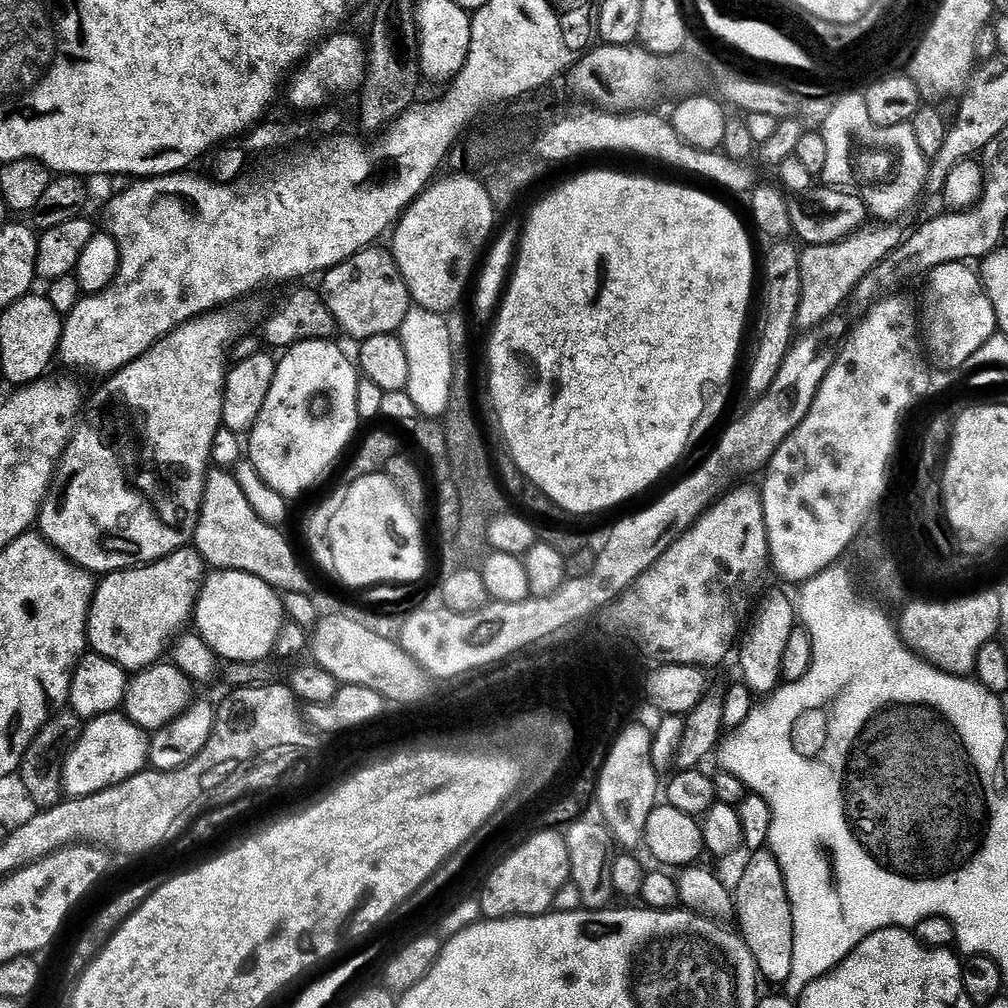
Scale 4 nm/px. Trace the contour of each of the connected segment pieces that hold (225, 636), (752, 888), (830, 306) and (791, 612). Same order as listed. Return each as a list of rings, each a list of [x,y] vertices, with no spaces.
[[[209,571],[196,598],[195,631],[224,662],[237,660],[240,664],[252,664],[271,657],[285,619],[281,593],[248,573]]]
[[[758,850],[747,866],[738,888],[734,890],[734,900],[740,914],[740,933],[751,953],[756,958],[757,969],[767,983],[785,985],[793,966],[794,922],[793,908],[789,902],[788,887],[781,867],[775,856],[768,850]]]
[[[865,226],[845,240],[822,246],[808,246],[801,257],[801,302],[798,306],[796,323],[801,329],[809,330],[829,316],[839,313],[855,293],[856,288],[880,265],[891,252],[899,248],[906,239],[900,226]]]
[[[772,590],[765,596],[762,604],[759,606],[758,616],[754,624],[749,629],[748,627],[745,629],[743,638],[738,646],[738,656],[740,652],[740,670],[742,672],[741,679],[755,695],[771,695],[781,685],[786,645],[790,640],[790,634],[793,633],[797,622],[798,612],[793,599],[791,602],[782,591]]]

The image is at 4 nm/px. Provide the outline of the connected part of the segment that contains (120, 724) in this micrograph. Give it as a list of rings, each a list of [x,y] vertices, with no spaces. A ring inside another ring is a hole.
[[[123,711],[102,714],[87,721],[84,733],[64,759],[64,791],[69,797],[93,796],[134,778],[149,767],[149,733],[136,725]]]

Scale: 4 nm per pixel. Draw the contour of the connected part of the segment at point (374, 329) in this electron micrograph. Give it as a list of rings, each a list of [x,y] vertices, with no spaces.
[[[373,246],[364,248],[358,254],[354,254],[346,262],[328,269],[323,273],[324,288],[322,295],[330,314],[334,314],[336,327],[341,333],[345,332],[348,336],[353,336],[356,342],[366,338],[374,338],[378,334],[399,333],[402,322],[406,314],[414,307],[412,296],[408,292],[406,282],[396,265],[396,259],[392,257],[391,251],[387,247]]]

